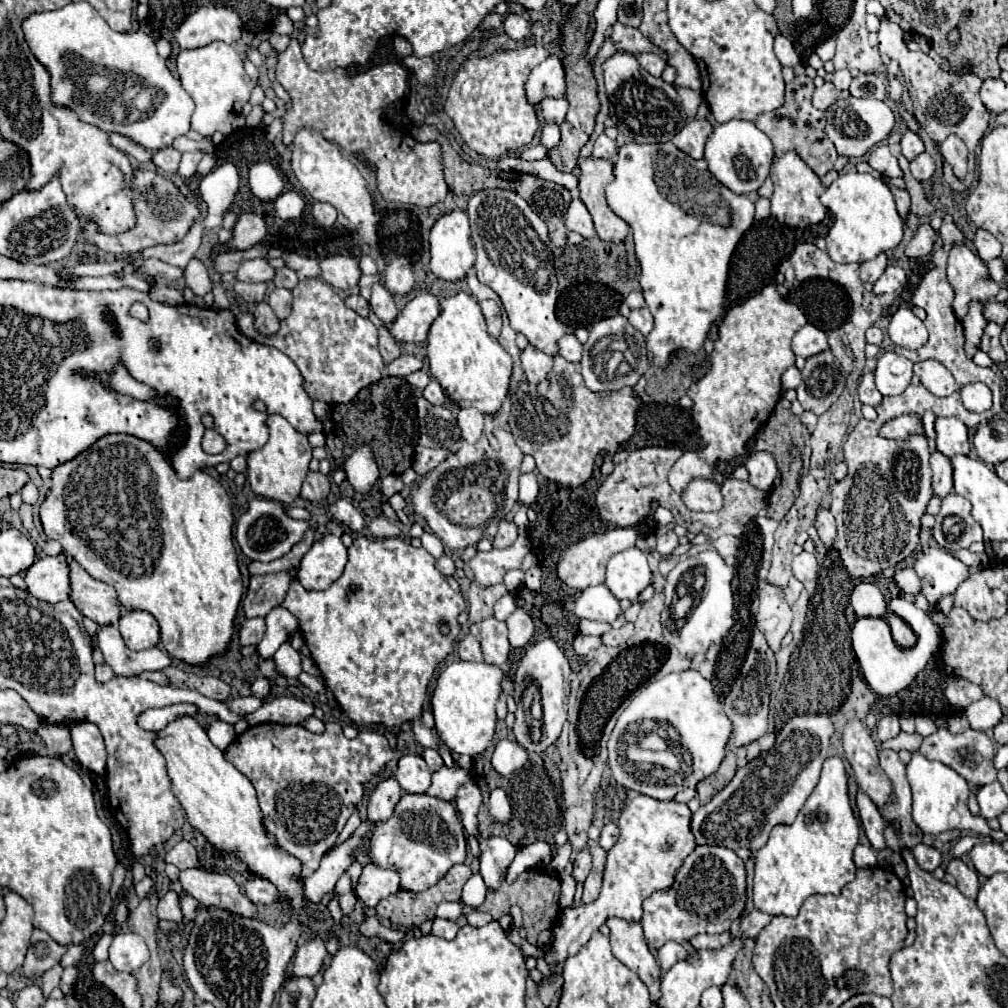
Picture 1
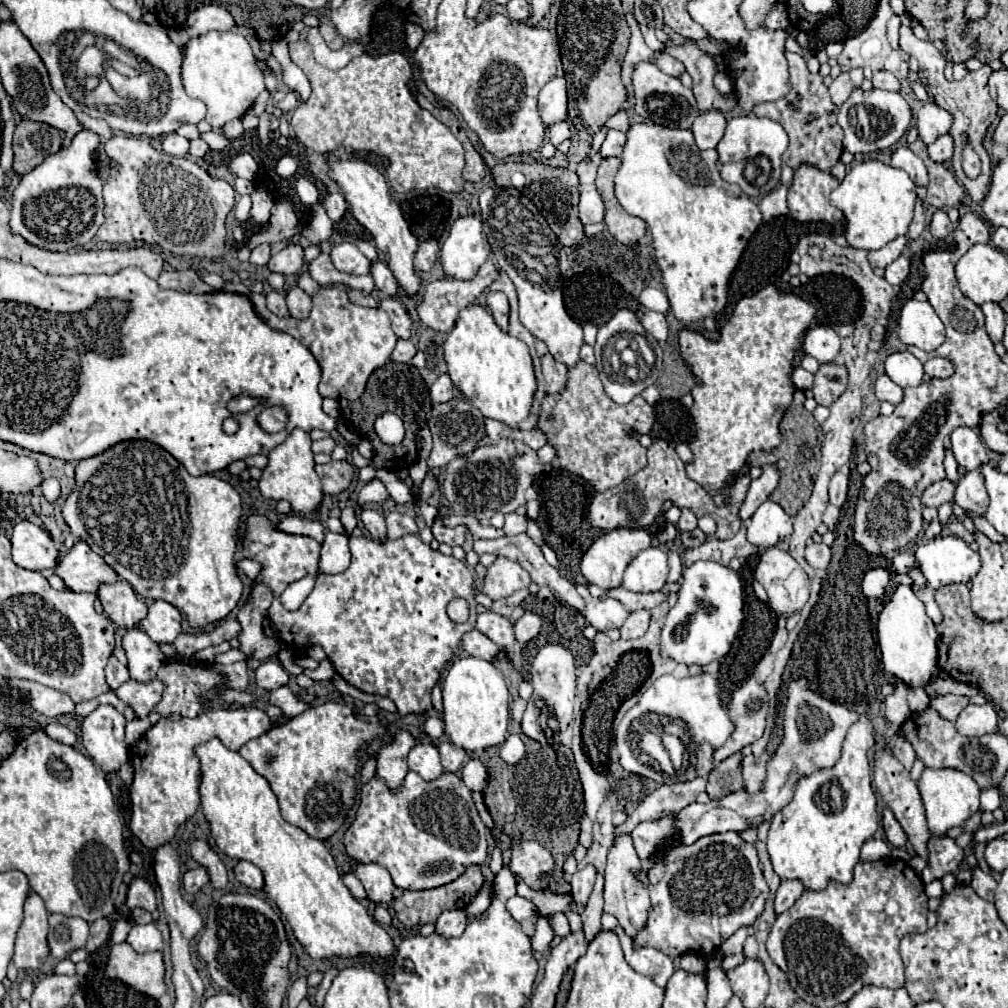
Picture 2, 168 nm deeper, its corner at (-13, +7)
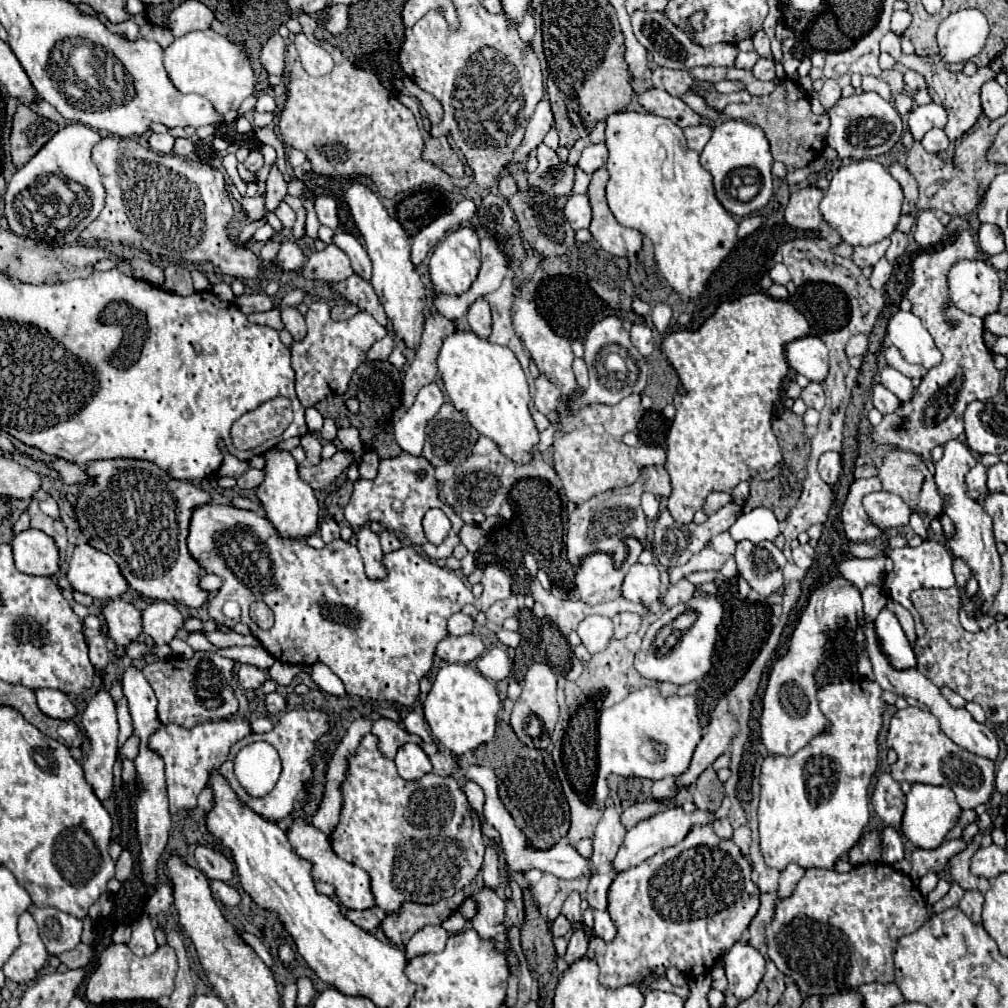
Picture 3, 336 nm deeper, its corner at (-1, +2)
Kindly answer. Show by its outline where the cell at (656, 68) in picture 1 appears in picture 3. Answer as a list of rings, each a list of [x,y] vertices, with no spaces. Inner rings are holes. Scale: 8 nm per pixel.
[[[656,67],[652,71],[652,85],[676,97],[682,97],[688,91],[694,91],[694,79],[690,77],[688,71],[682,71],[682,69]]]

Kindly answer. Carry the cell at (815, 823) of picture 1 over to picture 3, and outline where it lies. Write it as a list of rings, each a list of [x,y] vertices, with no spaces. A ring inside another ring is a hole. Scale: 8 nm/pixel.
[[[842,681],[828,683],[818,689],[820,711],[828,719],[830,727],[816,735],[804,749],[792,757],[766,755],[760,773],[760,851],[766,865],[784,869],[788,863],[798,863],[804,869],[824,867],[832,869],[834,863],[858,843],[864,827],[868,825],[868,789],[878,765],[878,731],[882,729],[882,715],[888,703],[882,699],[882,689],[876,681]]]

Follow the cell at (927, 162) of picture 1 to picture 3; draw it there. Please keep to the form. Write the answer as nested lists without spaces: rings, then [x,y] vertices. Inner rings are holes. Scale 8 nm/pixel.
[[[938,127],[930,129],[930,131],[922,137],[920,143],[922,143],[924,149],[930,151],[930,153],[942,153],[942,151],[946,151],[948,145],[950,145],[950,141],[948,141],[944,129],[938,129]]]

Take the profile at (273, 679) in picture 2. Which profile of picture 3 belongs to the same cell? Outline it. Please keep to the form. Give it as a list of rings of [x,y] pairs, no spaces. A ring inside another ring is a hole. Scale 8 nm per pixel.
[[[238,665],[236,677],[244,689],[260,689],[266,681],[266,673],[254,665]]]

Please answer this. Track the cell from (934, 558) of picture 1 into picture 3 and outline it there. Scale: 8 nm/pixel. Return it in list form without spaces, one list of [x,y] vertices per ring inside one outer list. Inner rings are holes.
[[[924,541],[920,547],[902,547],[888,551],[888,557],[894,561],[894,569],[884,579],[884,589],[892,601],[898,601],[904,609],[908,609],[916,621],[916,635],[924,635],[922,621],[918,617],[918,611],[910,603],[910,593],[914,589],[950,589],[954,587],[954,573],[952,573],[952,555],[946,545],[936,541]]]

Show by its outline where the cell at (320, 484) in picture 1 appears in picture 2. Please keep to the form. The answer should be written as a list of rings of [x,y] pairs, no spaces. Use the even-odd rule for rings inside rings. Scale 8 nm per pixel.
[[[328,462],[322,466],[316,466],[316,472],[322,480],[324,494],[338,496],[342,490],[346,490],[354,478],[354,466],[350,462]]]

